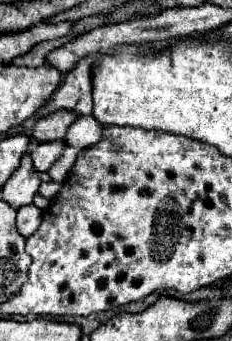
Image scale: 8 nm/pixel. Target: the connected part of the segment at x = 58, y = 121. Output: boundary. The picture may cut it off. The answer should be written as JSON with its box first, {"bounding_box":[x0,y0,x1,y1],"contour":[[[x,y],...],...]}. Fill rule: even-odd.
{"bounding_box":[32,111,76,143],"contour":[[[56,111],[54,115],[48,115],[40,119],[32,127],[32,139],[46,143],[46,141],[62,141],[66,135],[66,129],[76,121],[74,113],[68,111]]]}

